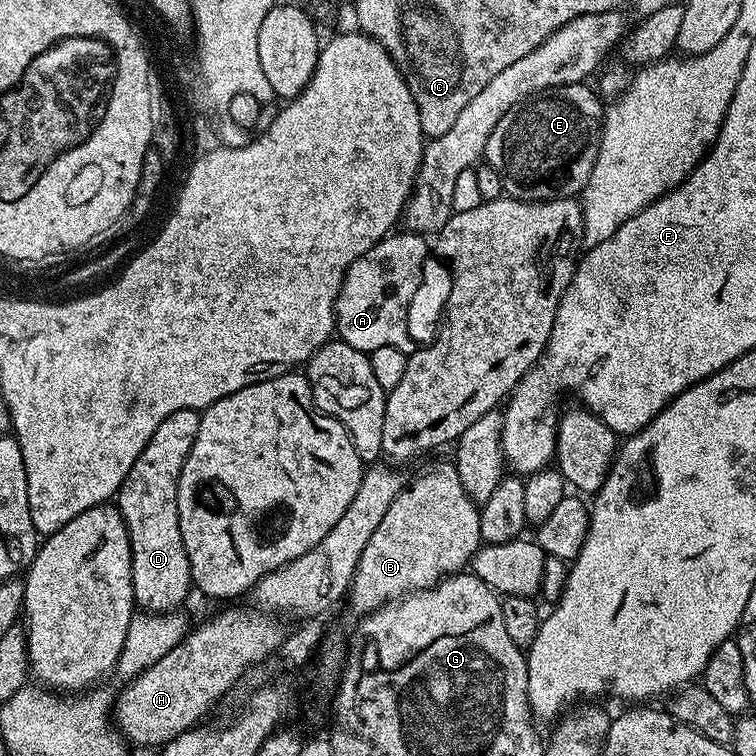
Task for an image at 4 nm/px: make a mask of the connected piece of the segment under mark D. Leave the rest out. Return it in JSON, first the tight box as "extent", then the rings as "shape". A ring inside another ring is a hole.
{"extent":[114,410,200,614],"shape":[[[174,410],[170,418],[150,434],[150,442],[138,454],[134,466],[130,466],[130,474],[122,482],[119,492],[114,497],[115,507],[126,522],[126,530],[130,538],[130,554],[132,555],[132,585],[137,605],[148,614],[168,614],[193,591],[190,564],[186,558],[186,548],[182,546],[182,530],[178,526],[178,478],[182,474],[182,466],[190,454],[190,446],[194,446],[194,438],[198,438],[200,412],[190,410]]]}

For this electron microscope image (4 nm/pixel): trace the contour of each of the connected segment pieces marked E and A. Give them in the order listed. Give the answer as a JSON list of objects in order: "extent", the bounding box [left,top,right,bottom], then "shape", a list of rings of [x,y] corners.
[{"extent":[484,83,605,200],"shape":[[[587,83],[563,84],[557,88],[544,88],[523,100],[521,104],[516,104],[502,118],[502,122],[498,122],[498,126],[494,126],[494,134],[490,134],[490,142],[486,142],[486,150],[484,151],[484,160],[493,167],[494,170],[501,175],[502,186],[505,193],[514,200],[566,200],[576,198],[583,193],[586,182],[590,178],[590,174],[594,170],[594,162],[598,158],[598,150],[600,149],[600,134],[604,127],[605,105],[600,105],[601,97],[588,89]]]},{"extent":[336,230,430,355],"shape":[[[402,230],[391,233],[381,239],[364,255],[360,255],[349,266],[344,282],[336,299],[336,334],[348,345],[359,352],[370,353],[381,346],[397,346],[403,353],[411,355],[415,351],[416,343],[408,334],[407,316],[408,306],[423,272],[423,264],[430,256],[430,244],[421,233]]]}]

